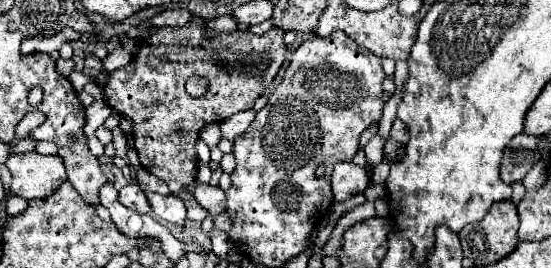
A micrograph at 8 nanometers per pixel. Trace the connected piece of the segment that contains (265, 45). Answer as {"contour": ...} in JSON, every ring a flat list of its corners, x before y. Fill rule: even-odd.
{"contour":[[194,19,188,27,156,27,152,37,138,47,134,61,110,73,110,81,104,85,104,99,114,111,134,121,134,147,142,167,162,179,170,195,178,197,182,191,192,195,198,165,194,147,200,127,250,109,276,77,284,53,284,31,278,27,272,27,262,37,250,31,234,31,210,41,204,37,202,19],[214,55,226,59,232,67,230,75,218,71],[192,75,210,81,210,91,204,97,194,99,184,91,184,83]]}

